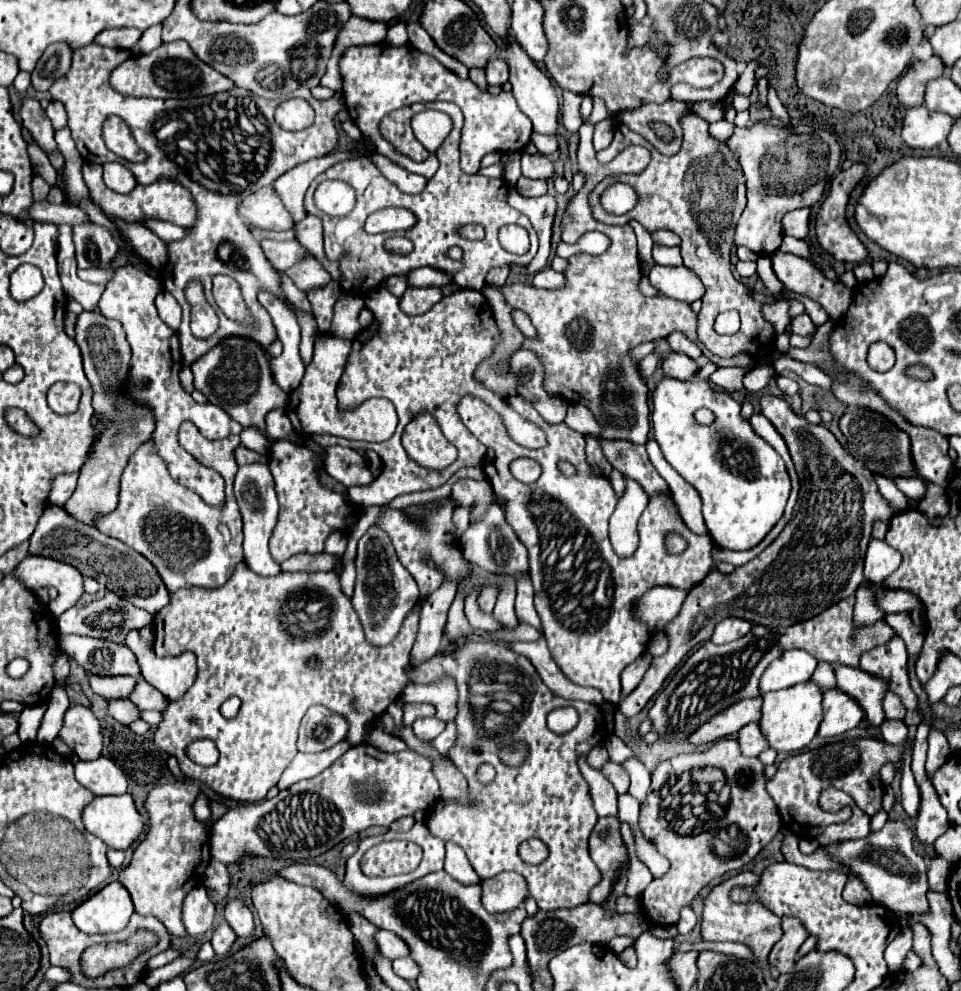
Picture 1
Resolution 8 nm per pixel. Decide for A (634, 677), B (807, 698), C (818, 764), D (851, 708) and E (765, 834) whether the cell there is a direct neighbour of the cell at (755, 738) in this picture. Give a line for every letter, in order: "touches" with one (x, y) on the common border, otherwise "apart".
A: apart
B: touches (762, 735)
C: apart
D: apart
E: touches (740, 750)

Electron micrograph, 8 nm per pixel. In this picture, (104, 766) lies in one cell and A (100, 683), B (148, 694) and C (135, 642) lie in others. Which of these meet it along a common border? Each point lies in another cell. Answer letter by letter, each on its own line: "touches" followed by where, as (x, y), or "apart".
A: apart
B: apart
C: apart

